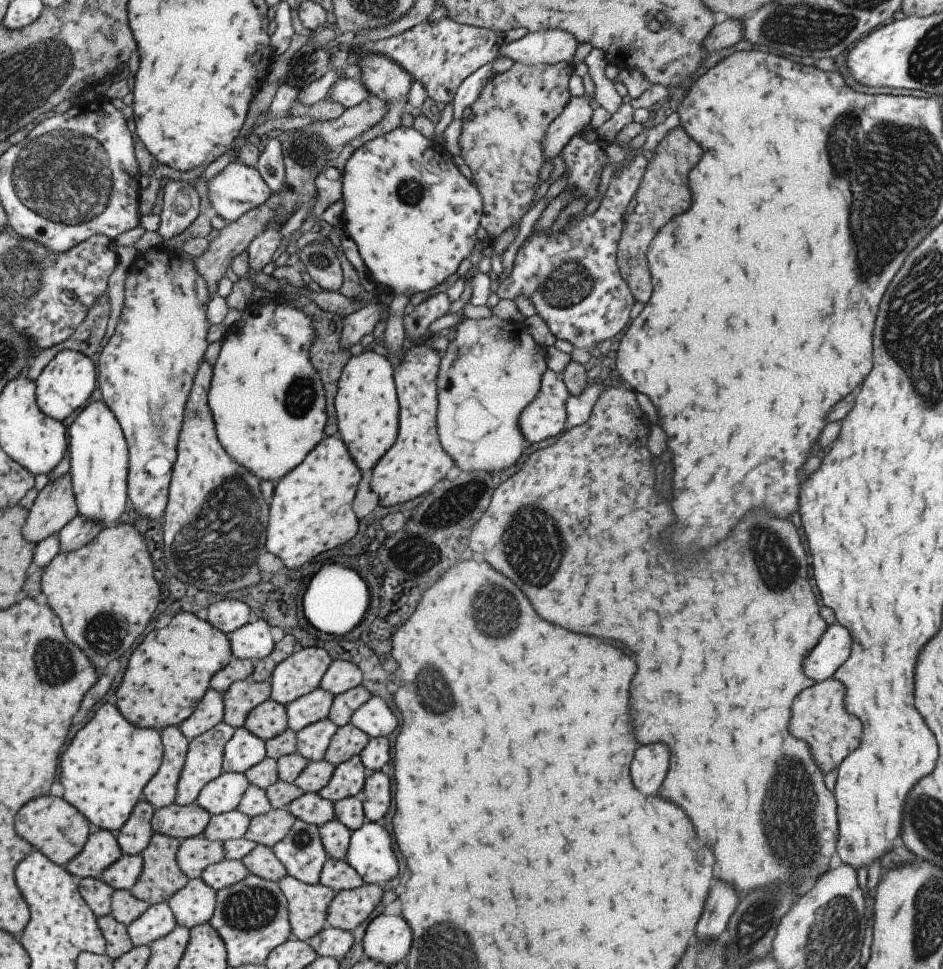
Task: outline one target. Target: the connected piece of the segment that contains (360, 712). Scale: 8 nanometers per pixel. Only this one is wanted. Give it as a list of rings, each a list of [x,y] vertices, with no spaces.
[[[371,695],[355,709],[350,716],[350,723],[372,739],[389,736],[397,726],[397,718],[381,697]]]

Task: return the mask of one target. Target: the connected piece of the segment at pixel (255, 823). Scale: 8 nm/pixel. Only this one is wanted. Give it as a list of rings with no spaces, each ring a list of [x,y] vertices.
[[[286,808],[269,809],[265,814],[250,819],[243,838],[256,845],[272,847],[287,834],[294,820]]]

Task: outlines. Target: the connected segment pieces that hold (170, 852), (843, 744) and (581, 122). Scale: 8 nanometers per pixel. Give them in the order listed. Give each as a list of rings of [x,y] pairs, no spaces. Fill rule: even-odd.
[[[155,833],[149,844],[140,852],[141,870],[129,892],[148,905],[166,903],[172,894],[189,880],[177,866],[175,857],[180,840]]]
[[[829,678],[815,682],[811,688],[805,688],[795,696],[791,706],[789,734],[807,742],[813,762],[817,764],[821,774],[827,774],[835,770],[841,760],[849,752],[853,752],[853,748],[857,748],[857,740],[861,738],[861,724],[855,716],[847,718],[847,712],[843,708],[843,686],[837,680]]]
[[[586,93],[573,94],[561,114],[549,123],[540,140],[544,161],[555,158],[574,134],[581,133],[583,128],[589,126],[591,111],[595,106],[594,100]]]

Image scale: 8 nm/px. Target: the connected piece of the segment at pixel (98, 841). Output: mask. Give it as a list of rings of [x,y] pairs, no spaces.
[[[91,829],[81,852],[63,867],[76,879],[99,878],[100,872],[113,864],[121,855],[115,833],[105,829]]]

